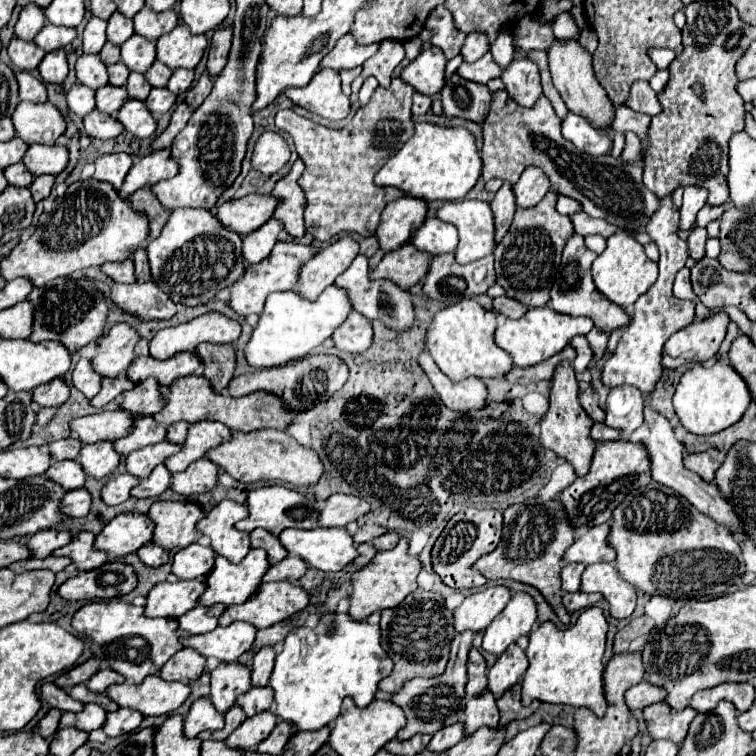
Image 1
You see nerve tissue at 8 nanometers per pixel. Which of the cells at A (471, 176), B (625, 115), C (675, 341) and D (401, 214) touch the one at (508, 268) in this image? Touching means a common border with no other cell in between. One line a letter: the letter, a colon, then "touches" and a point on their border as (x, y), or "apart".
A: apart
B: apart
C: apart
D: apart

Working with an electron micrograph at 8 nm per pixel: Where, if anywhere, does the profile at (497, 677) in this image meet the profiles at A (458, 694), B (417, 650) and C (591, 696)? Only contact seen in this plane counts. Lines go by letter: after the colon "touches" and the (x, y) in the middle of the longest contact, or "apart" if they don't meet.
A: apart
B: apart
C: touches (527, 665)

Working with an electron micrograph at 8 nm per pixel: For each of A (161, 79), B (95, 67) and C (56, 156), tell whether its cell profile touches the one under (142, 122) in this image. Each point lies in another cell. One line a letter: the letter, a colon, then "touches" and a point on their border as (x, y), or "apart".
A: apart
B: apart
C: apart

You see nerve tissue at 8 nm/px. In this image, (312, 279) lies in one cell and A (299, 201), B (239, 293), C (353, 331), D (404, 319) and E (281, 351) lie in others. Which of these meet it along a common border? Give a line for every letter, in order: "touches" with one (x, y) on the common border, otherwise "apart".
A: apart
B: touches (301, 267)
C: apart
D: touches (346, 268)
E: touches (313, 299)

